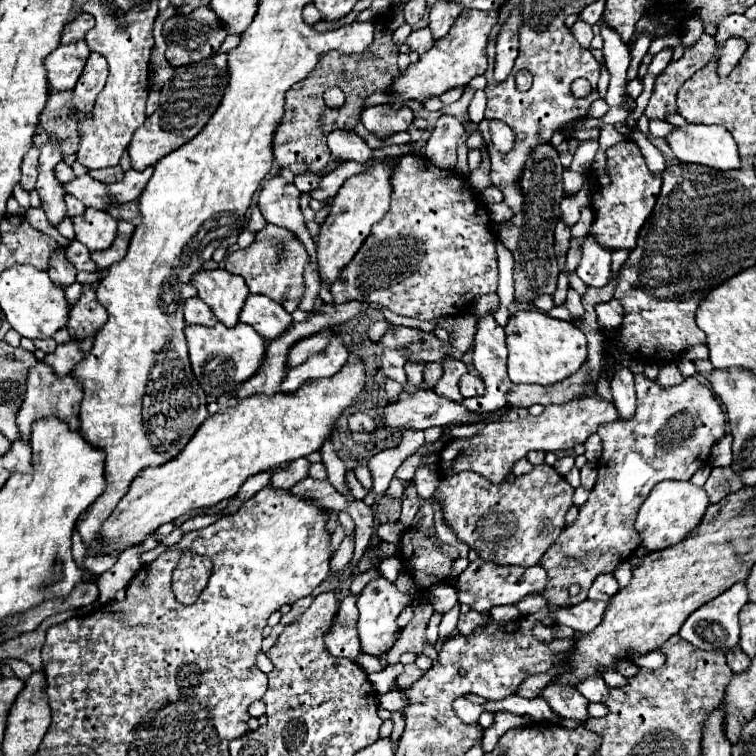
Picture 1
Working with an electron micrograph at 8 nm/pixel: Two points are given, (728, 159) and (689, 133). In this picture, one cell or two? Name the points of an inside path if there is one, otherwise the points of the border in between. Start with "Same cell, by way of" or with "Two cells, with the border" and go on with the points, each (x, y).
Same cell, by way of (712, 141)

